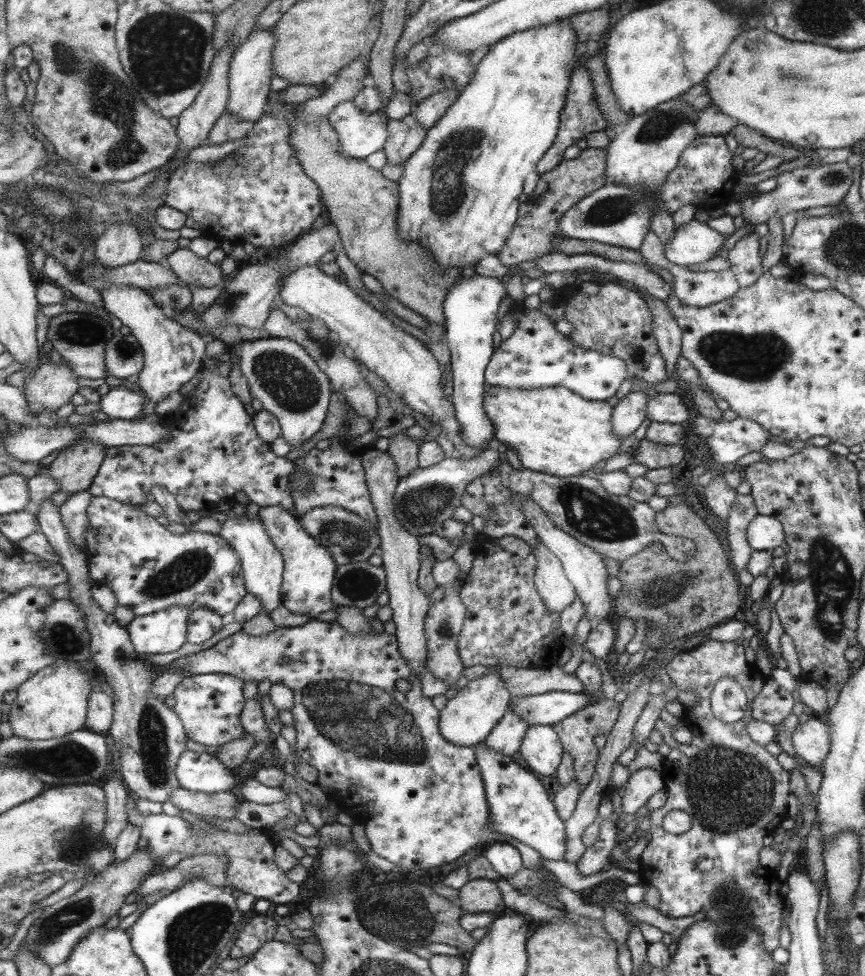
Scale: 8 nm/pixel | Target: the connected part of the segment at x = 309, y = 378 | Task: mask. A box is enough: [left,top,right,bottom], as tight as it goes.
[230,338,331,448]

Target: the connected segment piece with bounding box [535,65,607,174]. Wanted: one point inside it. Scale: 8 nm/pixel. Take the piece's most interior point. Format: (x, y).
(580, 116)

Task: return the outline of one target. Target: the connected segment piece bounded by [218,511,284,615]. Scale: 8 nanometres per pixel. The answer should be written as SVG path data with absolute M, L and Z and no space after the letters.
M246 511L240 516L223 520L220 525L218 535L231 544L233 551L241 560L241 574L244 575L244 586L247 592L261 600L262 612L268 615L271 610L275 610L281 604L281 593L279 592L284 562L280 553L273 546L261 520L258 517L251 518Z

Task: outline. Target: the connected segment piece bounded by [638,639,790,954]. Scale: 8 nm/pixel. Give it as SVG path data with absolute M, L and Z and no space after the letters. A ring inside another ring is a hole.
M709 639L707 642L705 642L705 644L699 644L695 646L695 648L684 650L683 652L673 655L671 660L665 664L663 672L669 675L672 684L675 686L675 688L677 688L678 692L695 692L697 699L695 700L695 705L693 705L693 707L685 708L685 715L683 715L682 722L691 732L691 741L687 743L686 746L680 745L673 739L673 737L671 737L670 728L666 723L663 723L661 719L657 719L654 724L655 730L657 730L657 732L663 736L663 743L665 743L665 745L667 745L670 749L669 754L663 758L662 768L659 770L660 778L662 779L667 798L665 800L665 804L663 804L661 808L650 811L647 815L647 818L649 819L647 833L651 835L651 838L650 841L646 843L645 848L643 848L643 851L638 857L639 878L643 884L651 885L653 888L657 889L661 899L659 900L659 908L657 909L659 914L662 914L667 918L681 918L701 911L703 912L703 918L711 922L721 920L725 917L743 919L746 923L760 931L765 950L768 950L769 954L771 954L773 948L780 946L779 936L781 924L779 924L779 914L781 914L783 902L781 902L781 896L779 896L779 880L777 878L774 878L774 880L765 880L767 870L759 866L758 856L759 851L762 849L761 842L763 842L763 836L765 836L769 830L773 830L773 828L775 828L779 822L782 822L785 819L785 810L787 810L787 796L789 796L787 784L789 784L790 772L785 772L785 770L783 770L783 768L781 768L781 766L775 762L775 758L773 758L773 756L769 756L769 754L763 750L763 746L755 744L755 742L749 738L747 730L740 727L740 724L736 725L734 723L721 722L721 720L717 720L717 718L712 715L710 709L710 693L712 691L713 684L715 684L715 681L719 680L719 678L729 676L729 678L733 678L733 680L735 680L735 682L741 686L743 692L745 693L748 712L744 714L741 724L747 724L747 721L752 718L751 714L749 713L749 710L751 710L751 701L757 696L757 693L760 692L766 678L761 674L761 672L755 670L753 666L749 666L749 664L747 664L747 660L743 658L743 648L741 648L741 644L735 644L733 642L719 642L713 639ZM669 810L681 810L690 816L692 826L689 828L689 831L683 832L680 835L672 835L664 830L664 817Z

